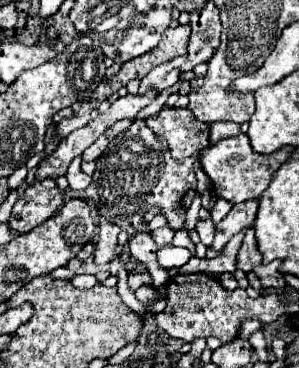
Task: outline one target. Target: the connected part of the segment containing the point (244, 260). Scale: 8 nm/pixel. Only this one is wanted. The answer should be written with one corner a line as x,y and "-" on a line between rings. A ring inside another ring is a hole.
246,228
246,238
242,242
242,248
236,256
236,268
242,270
242,272
252,272
254,266
258,266
262,262
262,256
258,252
258,246
256,246
256,238
254,238
254,230
252,228

